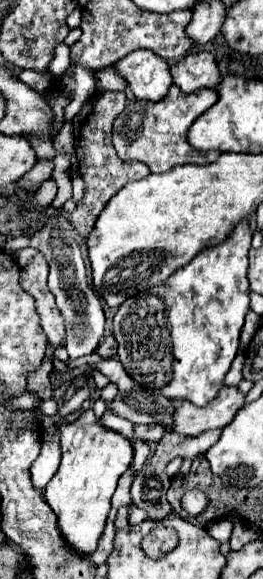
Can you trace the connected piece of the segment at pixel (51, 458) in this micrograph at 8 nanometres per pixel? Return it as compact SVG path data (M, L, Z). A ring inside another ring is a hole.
M57 424L45 428L49 434L53 434L51 442L43 442L41 446L41 456L33 462L31 466L31 482L37 490L43 490L47 486L47 482L53 478L53 474L57 472L59 460L61 460L61 452L59 452L59 430Z

